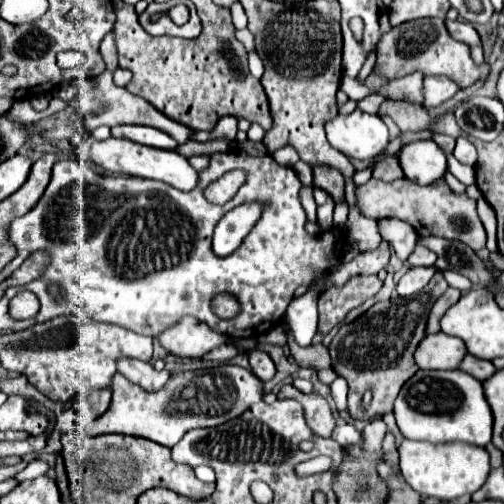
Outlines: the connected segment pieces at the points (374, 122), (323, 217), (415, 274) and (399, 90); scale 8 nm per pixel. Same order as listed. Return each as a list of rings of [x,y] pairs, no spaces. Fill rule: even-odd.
[[[355,110],[327,122],[327,140],[349,158],[373,160],[389,146],[389,130],[377,114]]]
[[[315,188],[315,202],[317,202],[317,224],[321,226],[323,232],[333,228],[333,206],[335,202],[331,200],[331,196],[327,196],[327,192]]]
[[[411,268],[397,284],[399,296],[411,296],[419,292],[423,286],[427,286],[433,274],[435,274],[435,268]]]
[[[414,72],[403,80],[393,80],[385,88],[381,88],[381,94],[385,98],[409,101],[413,104],[423,104],[423,80],[422,72]]]

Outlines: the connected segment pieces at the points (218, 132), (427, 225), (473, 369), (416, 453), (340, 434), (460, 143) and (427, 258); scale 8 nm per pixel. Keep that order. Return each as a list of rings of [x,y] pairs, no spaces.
[[[223,116],[223,118],[219,118],[219,122],[215,124],[215,128],[211,132],[195,132],[193,140],[207,142],[207,140],[221,140],[221,138],[225,138],[225,140],[233,142],[235,134],[237,134],[237,118],[235,116]]]
[[[371,178],[363,186],[359,186],[359,206],[367,218],[399,218],[415,226],[419,236],[441,236],[451,240],[461,240],[473,250],[485,246],[485,230],[477,216],[477,204],[467,194],[455,194],[449,186],[439,180],[439,184],[419,186],[407,178],[395,182],[383,182]]]
[[[467,354],[465,356],[465,360],[463,360],[463,364],[459,366],[463,372],[469,372],[471,376],[475,376],[477,380],[487,380],[487,378],[491,378],[495,372],[497,372],[497,368],[489,362],[489,360],[481,360],[481,358],[475,358],[475,356],[471,356],[471,354]]]
[[[403,440],[399,446],[399,468],[407,484],[421,496],[439,500],[453,500],[463,494],[477,492],[489,476],[489,454],[485,448],[473,444],[431,444],[417,440]]]
[[[343,424],[343,426],[337,426],[333,436],[333,440],[337,440],[341,446],[351,446],[351,444],[363,444],[363,432],[353,426],[353,424]]]
[[[463,136],[457,138],[457,146],[455,146],[453,156],[455,156],[461,164],[469,164],[469,166],[475,166],[475,164],[477,164],[477,148],[475,148],[473,142],[469,142],[469,140],[463,138]]]
[[[417,244],[415,252],[409,256],[407,262],[411,266],[433,266],[435,260],[437,260],[437,254],[435,252],[431,252],[431,250],[427,250],[427,248],[423,248],[423,246]]]

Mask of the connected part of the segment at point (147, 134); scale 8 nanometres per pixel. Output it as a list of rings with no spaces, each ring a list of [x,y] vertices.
[[[115,126],[111,128],[111,134],[115,138],[127,138],[137,144],[153,146],[153,148],[165,148],[165,150],[175,150],[179,142],[171,138],[167,132],[151,128],[151,126]]]

